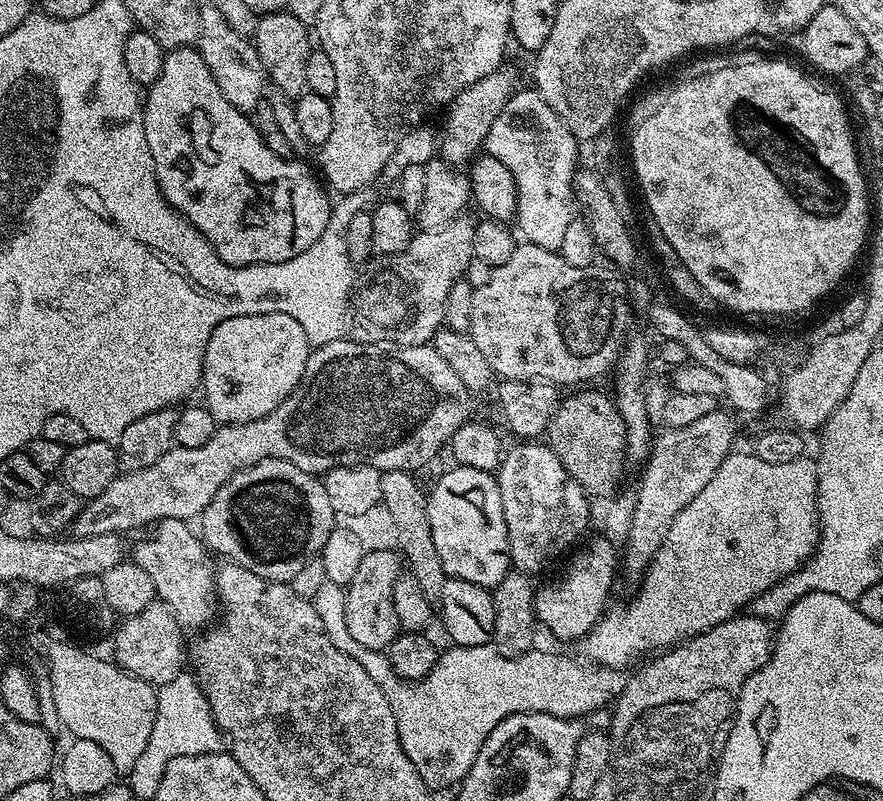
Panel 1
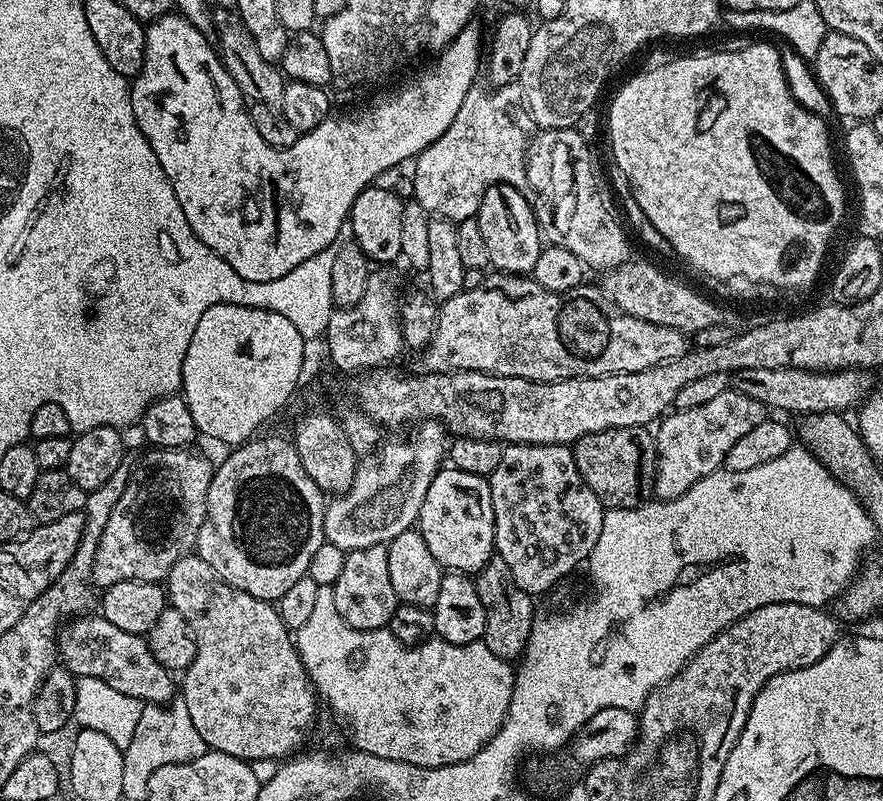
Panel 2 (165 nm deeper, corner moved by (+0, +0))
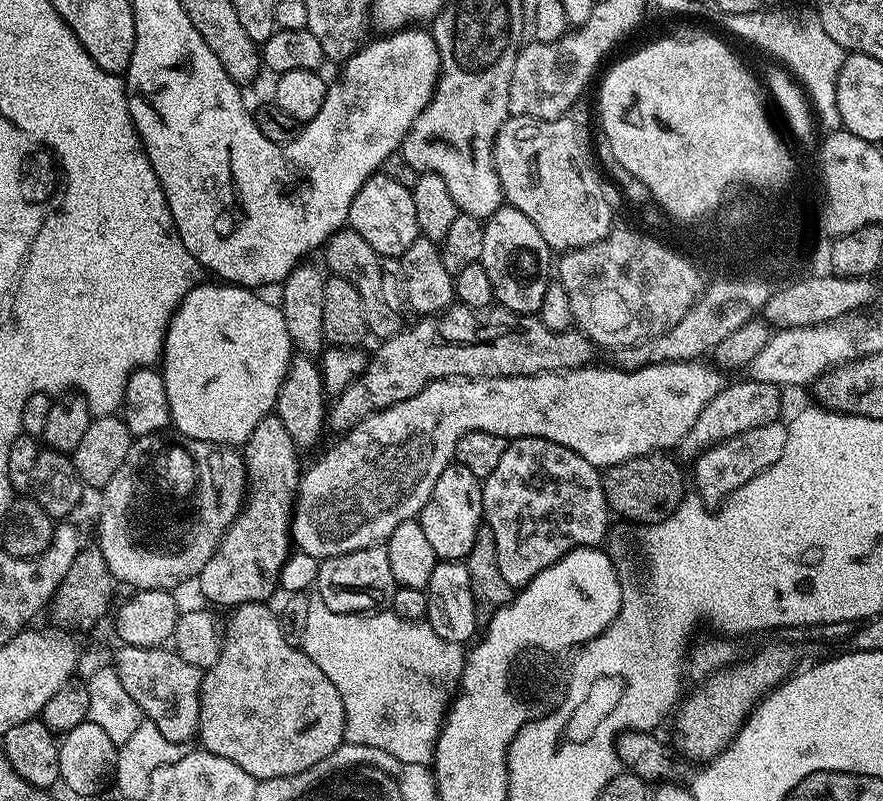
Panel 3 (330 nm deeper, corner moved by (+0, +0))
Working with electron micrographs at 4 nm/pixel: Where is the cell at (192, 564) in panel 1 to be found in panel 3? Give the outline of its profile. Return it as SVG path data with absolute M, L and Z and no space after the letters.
M267 603L237 604L228 616L228 625L223 625L218 660L204 672L200 687L200 730L203 751L218 754L242 766L257 782L286 778L310 769L314 762L334 754L344 738L344 707L334 682L314 666L303 647L286 642L282 634L279 615L268 609Z

